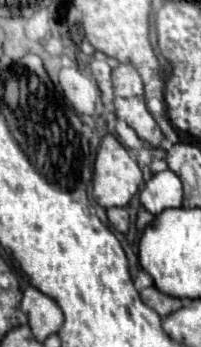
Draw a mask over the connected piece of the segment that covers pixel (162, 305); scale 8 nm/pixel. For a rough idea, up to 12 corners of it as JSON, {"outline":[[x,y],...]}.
{"outline":[[146,287],[140,297],[160,317],[182,307],[178,297],[170,297],[156,287]]}

